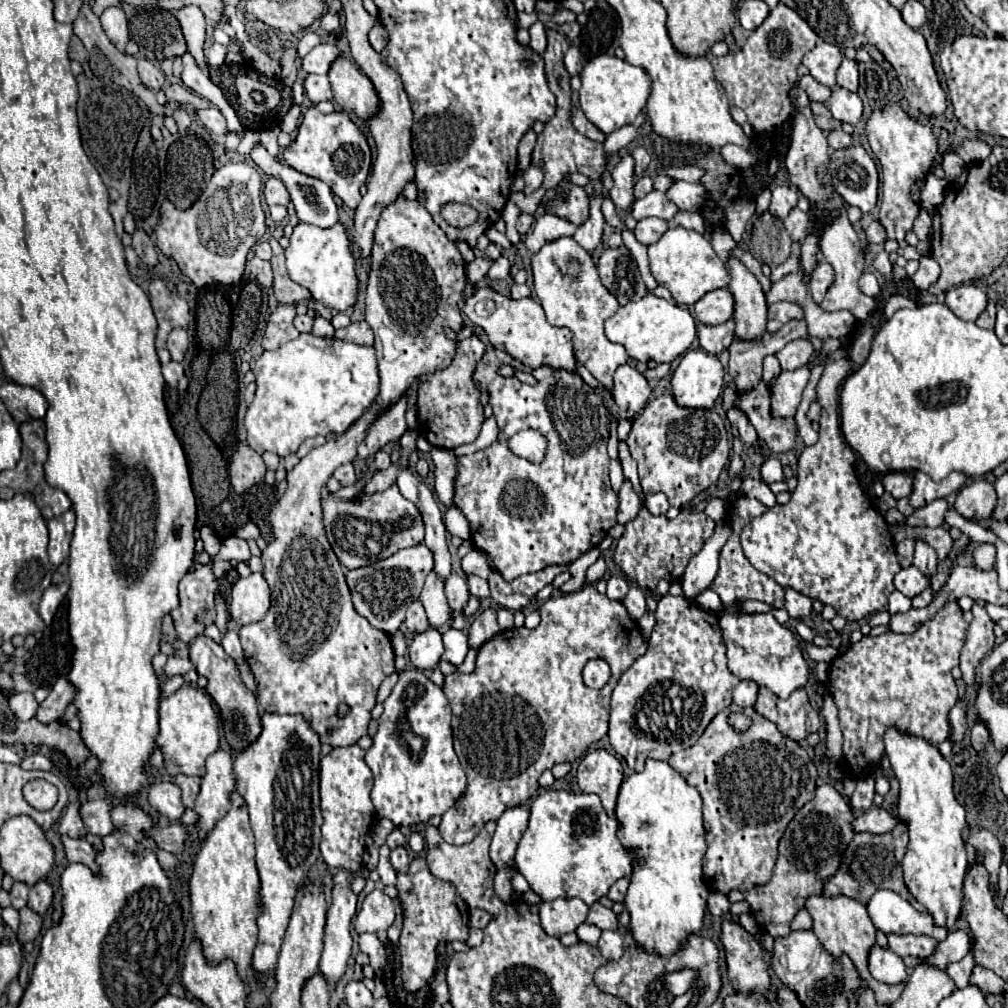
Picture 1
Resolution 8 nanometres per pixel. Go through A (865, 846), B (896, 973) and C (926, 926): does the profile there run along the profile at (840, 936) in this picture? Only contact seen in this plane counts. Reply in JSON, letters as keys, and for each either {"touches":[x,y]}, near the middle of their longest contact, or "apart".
{"A":{"touches":[844,896]},"B":{"touches":[872,975]},"C":{"touches":[870,918]}}

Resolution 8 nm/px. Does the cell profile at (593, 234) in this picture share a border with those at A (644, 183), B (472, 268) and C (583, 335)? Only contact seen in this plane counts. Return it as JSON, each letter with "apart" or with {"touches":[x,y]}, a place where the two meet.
{"A":"apart","B":"apart","C":{"touches":[581,247]}}

